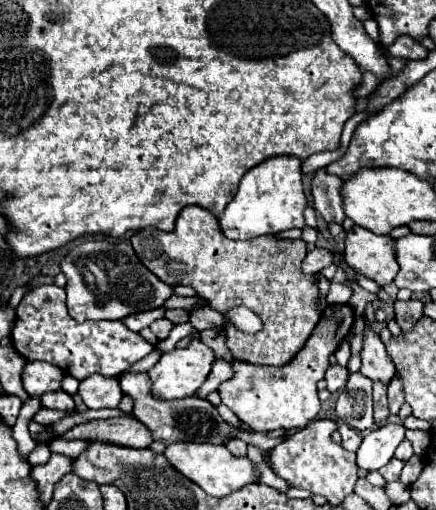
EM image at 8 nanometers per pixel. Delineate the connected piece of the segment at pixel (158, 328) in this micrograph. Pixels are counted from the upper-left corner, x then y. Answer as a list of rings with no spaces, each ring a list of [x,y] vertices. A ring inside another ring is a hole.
[[[163,318],[163,320],[155,320],[149,328],[151,328],[151,332],[153,332],[159,340],[165,340],[165,338],[169,336],[169,332],[171,332],[173,324],[171,324],[169,320],[165,320],[165,318]]]

